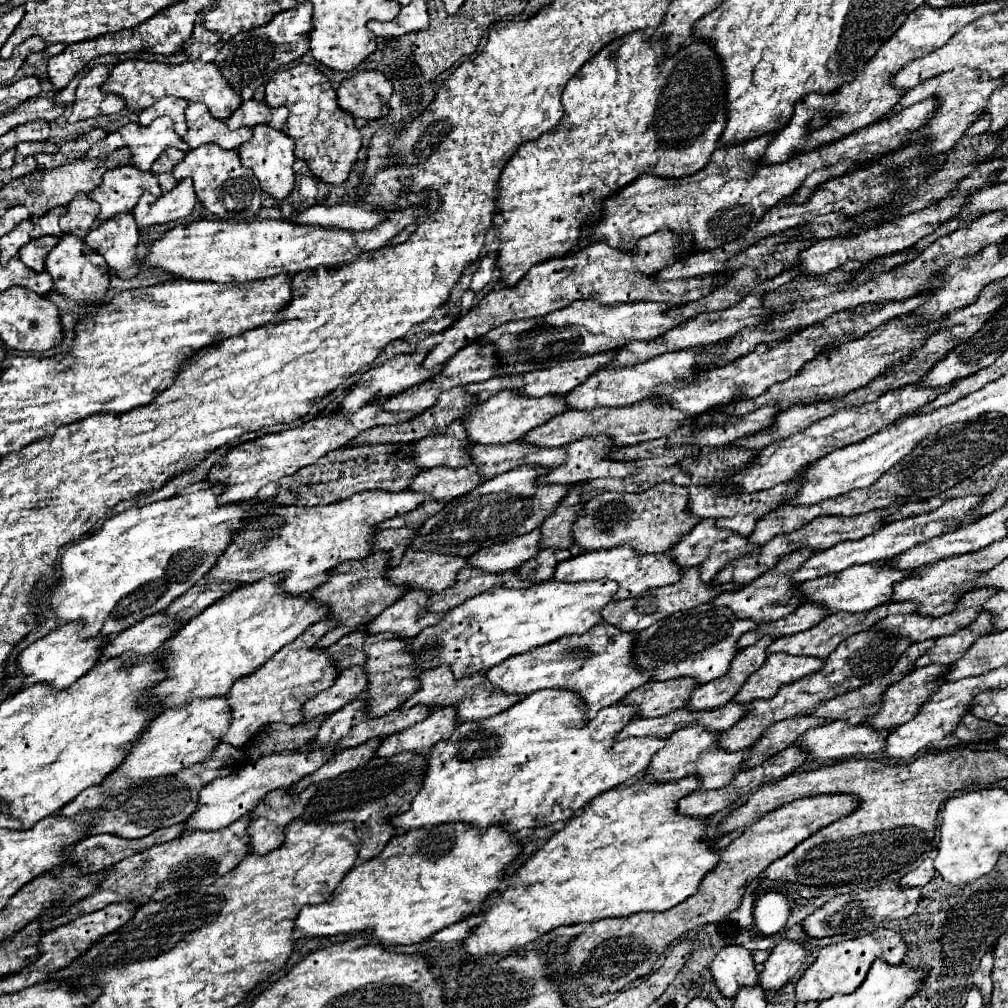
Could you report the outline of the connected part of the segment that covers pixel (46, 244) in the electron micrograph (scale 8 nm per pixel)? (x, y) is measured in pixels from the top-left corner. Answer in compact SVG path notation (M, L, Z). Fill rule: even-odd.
M44 235L44 237L38 237L38 239L32 239L30 243L26 243L18 257L24 261L26 267L34 269L34 271L44 271L44 259L48 255L48 251L56 245L58 237L54 235Z

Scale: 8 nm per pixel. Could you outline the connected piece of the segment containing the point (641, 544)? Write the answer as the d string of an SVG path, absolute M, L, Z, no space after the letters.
M656 483L642 493L600 493L584 503L580 517L574 521L574 545L584 551L630 545L638 555L664 553L684 531L690 531L700 521L692 519L692 515L684 515L684 507L688 507L688 489L674 483Z

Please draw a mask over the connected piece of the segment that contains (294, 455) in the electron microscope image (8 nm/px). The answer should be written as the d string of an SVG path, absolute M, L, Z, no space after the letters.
M368 403L362 407L356 415L348 419L336 419L336 417L316 417L302 427L274 433L274 435L262 435L252 441L240 443L236 447L230 447L228 453L222 457L222 461L228 461L228 465L214 465L212 469L222 469L224 475L224 491L218 495L218 503L244 503L252 501L260 487L264 487L270 481L276 481L284 475L292 475L298 469L316 463L316 459L324 457L332 449L344 447L352 437L358 433L384 425L384 417L378 417L378 413L384 411L378 403Z

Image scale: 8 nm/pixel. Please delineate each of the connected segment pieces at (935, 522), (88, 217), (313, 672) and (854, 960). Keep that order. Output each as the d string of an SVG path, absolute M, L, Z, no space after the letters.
M962 497L962 499L952 499L946 501L942 507L924 513L924 515L916 515L916 517L908 517L908 519L900 519L900 521L892 521L888 525L882 525L880 529L876 529L872 535L866 535L864 539L858 541L840 541L830 549L824 551L816 551L800 569L794 571L792 575L792 583L804 583L808 579L816 579L822 575L830 575L830 573L840 573L852 565L862 565L862 563L874 563L874 561L884 561L884 559L892 559L892 555L898 555L900 551L906 551L908 547L914 547L916 543L928 541L936 535L942 535L944 531L952 531L958 525L956 523L944 523L944 519L960 519L960 515L964 515L964 511L968 511L968 507L974 507L976 503L980 503L982 497Z
M80 193L72 199L72 203L68 205L68 211L60 217L60 229L64 233L74 233L78 237L86 237L88 231L92 227L96 227L100 221L98 221L98 207L96 203Z
M320 621L308 627L294 643L284 645L276 655L276 659L268 659L262 667L258 667L254 673L244 675L236 679L228 691L228 705L232 711L232 721L224 737L220 741L232 745L232 747L244 747L260 727L272 725L272 723L288 723L296 725L300 723L300 707L304 705L304 699L310 699L310 695L316 695L318 691L328 689L338 671L334 671L332 663L328 663L328 655L324 655L324 649L312 651L312 643L328 631L328 627L336 627L336 621Z
M878 929L874 933L856 937L856 939L848 939L848 941L840 941L840 943L832 943L820 949L816 961L804 971L804 975L798 979L796 983L796 999L806 1003L806 1001L822 1001L834 995L844 995L844 993L852 993L860 987L860 983L864 981L868 967L876 961L882 959L888 965L900 965L906 953L906 943L904 939L892 931L892 929Z

